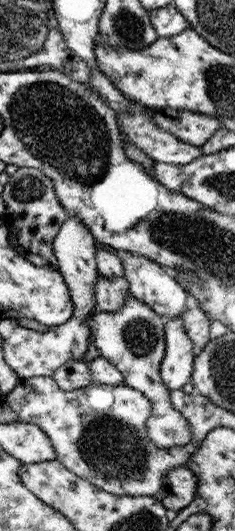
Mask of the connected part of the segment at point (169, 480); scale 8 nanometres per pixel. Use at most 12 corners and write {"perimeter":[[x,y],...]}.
{"perimeter":[[179,466],[158,495],[173,515],[195,499],[196,475]]}

